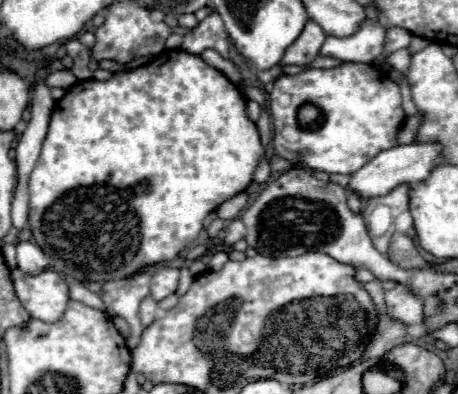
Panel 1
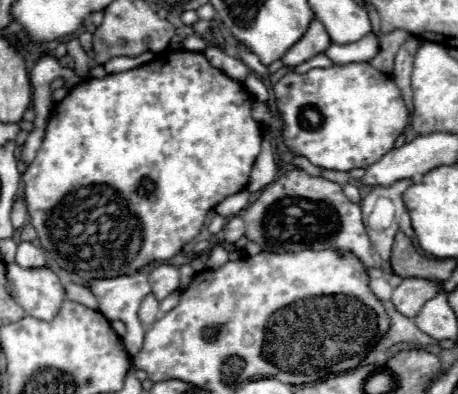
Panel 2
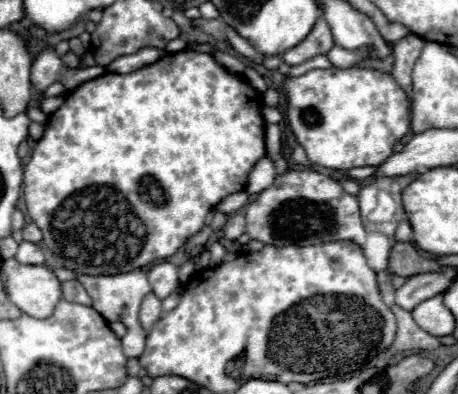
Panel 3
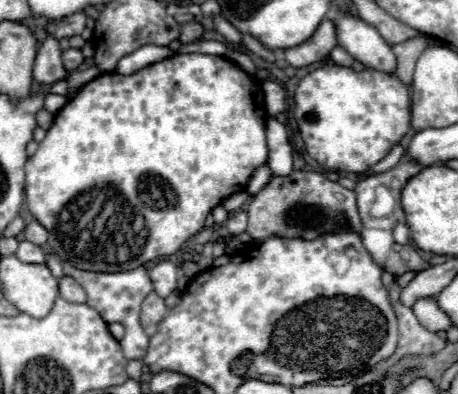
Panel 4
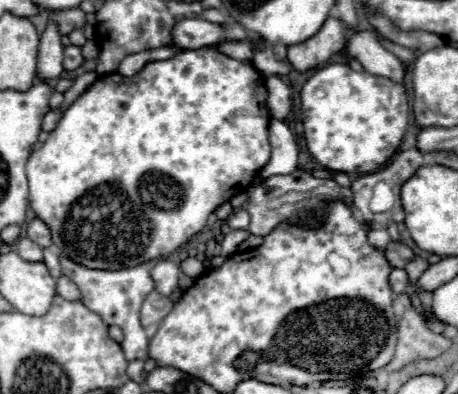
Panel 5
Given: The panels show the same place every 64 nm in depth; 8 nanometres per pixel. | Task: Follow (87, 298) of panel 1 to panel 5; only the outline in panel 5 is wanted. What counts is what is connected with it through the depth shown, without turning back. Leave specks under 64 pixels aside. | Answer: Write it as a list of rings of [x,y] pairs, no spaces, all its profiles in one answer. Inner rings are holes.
[[[60,276],[56,280],[56,292],[66,298],[66,300],[80,300],[80,290],[76,288],[76,284],[72,284],[72,280],[68,280],[66,276]]]

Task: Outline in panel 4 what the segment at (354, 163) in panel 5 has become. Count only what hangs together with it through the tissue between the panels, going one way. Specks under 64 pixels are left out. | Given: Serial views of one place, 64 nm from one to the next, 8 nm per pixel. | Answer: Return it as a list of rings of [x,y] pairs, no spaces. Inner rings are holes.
[[[328,62],[326,66],[304,76],[296,90],[296,108],[294,116],[304,140],[308,154],[322,166],[338,172],[354,172],[362,174],[374,164],[378,164],[394,144],[402,140],[402,136],[410,128],[410,92],[406,84],[402,84],[396,76],[364,70],[354,72],[352,68],[338,66]]]

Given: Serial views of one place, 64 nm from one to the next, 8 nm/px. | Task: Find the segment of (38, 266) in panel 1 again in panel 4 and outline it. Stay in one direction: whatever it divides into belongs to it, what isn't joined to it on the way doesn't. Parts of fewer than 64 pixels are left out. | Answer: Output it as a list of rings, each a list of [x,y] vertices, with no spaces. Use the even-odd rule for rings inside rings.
[[[22,240],[16,250],[16,256],[22,262],[44,262],[44,248],[40,248],[28,240]]]

